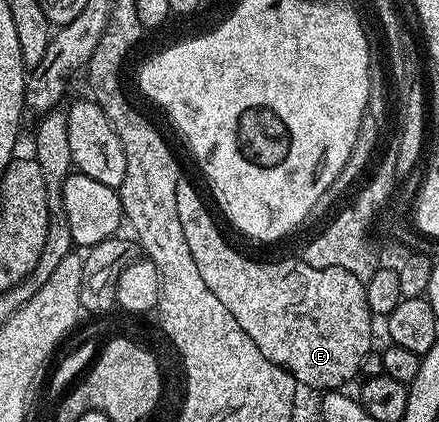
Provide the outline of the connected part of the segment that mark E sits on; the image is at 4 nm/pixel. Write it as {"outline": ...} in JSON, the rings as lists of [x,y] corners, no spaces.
{"outline":[[[182,180],[175,188],[175,208],[179,211],[179,224],[183,227],[183,236],[187,236],[187,248],[191,248],[191,260],[195,260],[195,268],[199,268],[199,276],[203,276],[203,284],[207,284],[207,288],[212,292],[213,297],[219,300],[219,304],[223,304],[223,308],[227,308],[227,312],[231,312],[231,316],[235,316],[235,320],[239,324],[239,328],[243,328],[243,332],[247,332],[247,336],[253,341],[253,347],[259,352],[263,352],[263,356],[267,360],[271,360],[277,366],[282,366],[284,370],[288,370],[302,387],[310,386],[316,392],[337,392],[345,386],[354,377],[355,379],[361,373],[361,365],[363,364],[363,356],[367,356],[367,352],[374,349],[373,342],[373,322],[375,316],[369,311],[367,304],[367,296],[365,295],[365,282],[360,278],[351,276],[351,272],[340,270],[339,268],[311,268],[311,264],[307,264],[304,260],[297,262],[293,258],[285,258],[282,262],[256,262],[253,258],[248,258],[245,254],[240,254],[227,239],[221,235],[221,230],[217,227],[218,219],[209,215],[210,203],[201,199],[201,194],[195,187],[189,183],[189,180]]]}

